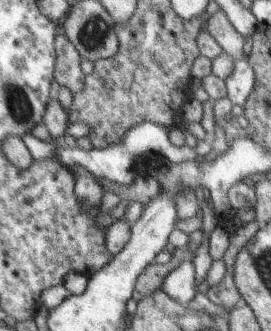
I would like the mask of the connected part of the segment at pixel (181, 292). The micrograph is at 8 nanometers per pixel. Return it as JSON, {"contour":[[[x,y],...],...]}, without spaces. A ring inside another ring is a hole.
{"contour":[[[190,260],[182,261],[171,270],[161,284],[161,290],[184,307],[194,298],[194,268]]]}

